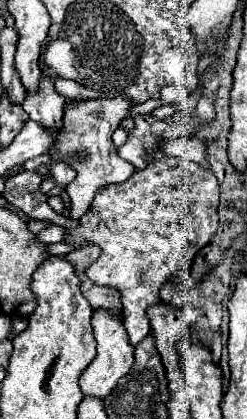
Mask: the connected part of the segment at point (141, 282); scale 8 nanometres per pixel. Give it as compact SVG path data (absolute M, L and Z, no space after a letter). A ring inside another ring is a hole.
M195 137L167 141L163 145L163 151L159 149L145 169L133 173L131 179L127 179L121 185L107 185L101 191L97 191L91 209L79 219L79 229L71 231L67 237L67 241L75 245L91 241L101 247L99 259L87 267L87 277L97 285L111 285L121 293L123 325L127 329L131 347L137 347L137 343L141 343L149 335L151 327L147 319L147 309L161 301L161 287L179 271L182 272L182 277L187 278L190 275L193 257L209 243L209 239L215 235L219 227L219 183L217 177L209 171L205 153L201 153L205 151L203 147L205 145Z

